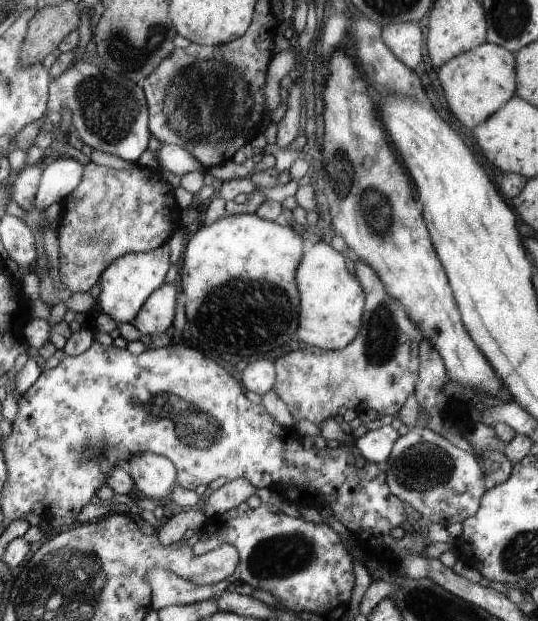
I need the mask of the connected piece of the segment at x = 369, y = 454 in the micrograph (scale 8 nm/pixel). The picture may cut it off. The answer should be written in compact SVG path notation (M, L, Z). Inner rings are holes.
M383 424L379 429L369 430L362 437L355 439L355 451L371 463L387 461L399 436L393 426Z

